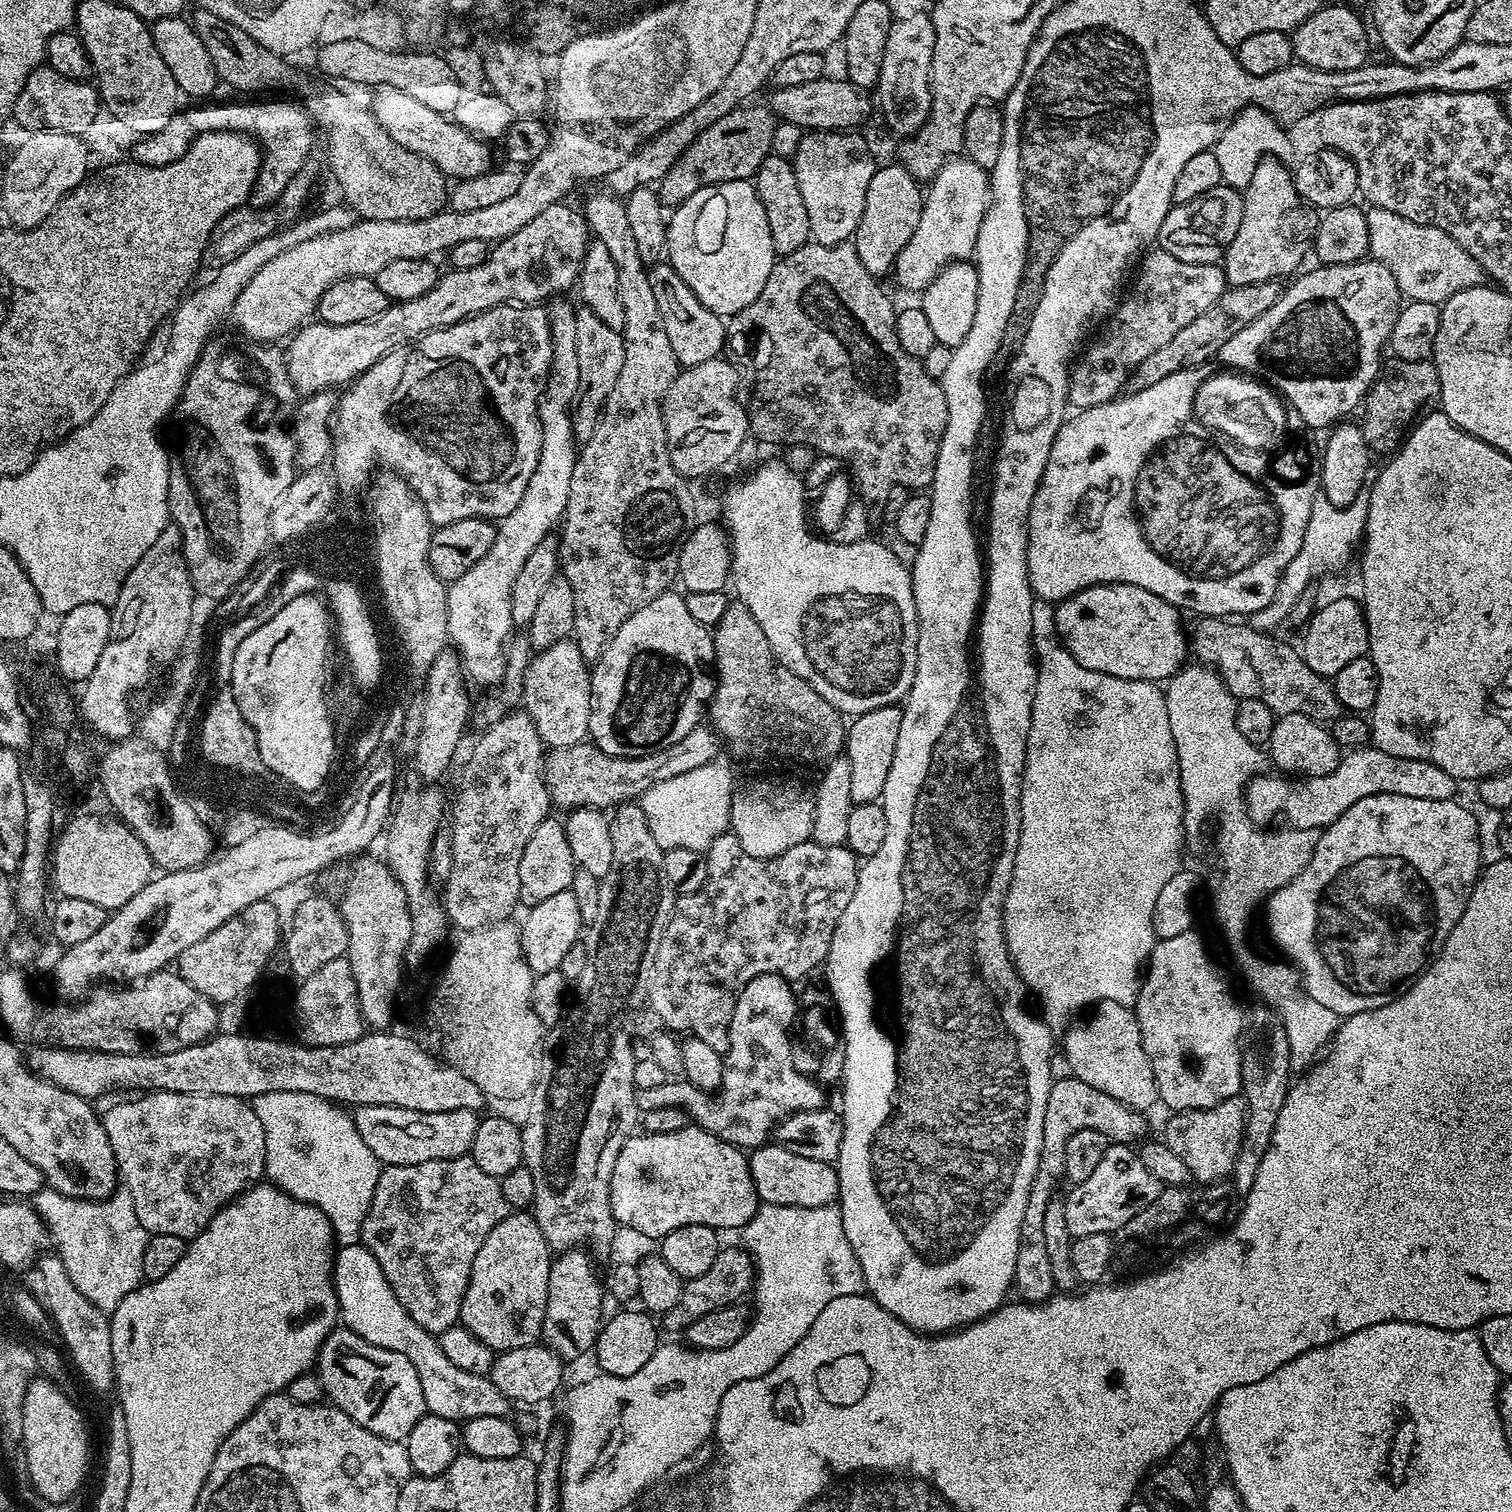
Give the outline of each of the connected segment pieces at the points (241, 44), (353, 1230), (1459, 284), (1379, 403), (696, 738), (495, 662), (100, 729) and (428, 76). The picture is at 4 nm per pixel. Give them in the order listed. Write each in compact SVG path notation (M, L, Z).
M202 7L195 9L196 13L190 16L192 29L202 38L202 46L206 46L206 54L210 54L210 62L214 62L216 79L221 85L229 84L240 92L268 92L264 94L291 94L297 101L302 102L302 107L308 113L313 125L318 126L319 131L328 135L327 167L332 167L332 176L344 195L343 203L357 217L365 220L421 220L430 218L434 213L441 211L446 204L446 177L438 170L434 162L430 162L419 152L406 150L406 146L398 146L394 138L389 138L380 131L380 123L371 107L359 104L348 92L339 88L336 82L329 82L324 78L311 76L300 68L295 68L294 63L289 62L284 56L279 56L266 50L246 30L234 26L234 22L226 22L226 18L218 18L218 14L207 12Z
M267 1092L264 1096L255 1097L254 1107L262 1121L262 1130L266 1130L264 1170L267 1179L296 1200L322 1210L330 1222L333 1237L341 1245L357 1243L360 1240L360 1227L376 1193L382 1165L374 1150L362 1142L355 1119L349 1113L347 1116L343 1107L330 1100L301 1092Z
M1369 207L1366 212L1366 226L1370 230L1371 259L1382 262L1394 274L1401 297L1418 302L1446 303L1458 290L1470 290L1485 283L1484 268L1450 234L1429 224L1410 222L1394 210Z
M1395 358L1385 359L1380 375L1376 377L1362 401L1364 417L1359 417L1358 420L1364 441L1368 444L1369 453L1395 453L1404 443L1408 433L1412 431L1418 417L1427 413L1439 398L1440 375L1431 359L1418 362L1406 362Z
M708 726L690 730L690 734L686 734L686 738L682 738L682 742L674 742L674 746L659 748L646 753L645 756L611 756L602 749L597 748L595 744L585 742L574 746L566 746L565 748L551 749L544 757L544 781L548 787L551 803L555 807L557 804L558 807L564 808L563 810L589 806L608 810L621 802L635 801L643 796L646 790L650 790L652 784L666 782L666 778L676 778L678 774L684 774L686 770L694 770L698 766L713 763L719 757L716 756L719 752L722 752L722 741Z
M556 298L547 305L546 311L552 335L552 366L536 411L542 444L534 474L530 474L530 482L518 506L514 506L512 513L496 524L496 537L490 550L486 550L486 554L482 554L482 558L462 574L462 578L447 585L449 643L460 657L465 677L471 683L489 688L499 685L505 674L506 643L514 630L510 614L510 590L514 590L514 578L518 578L518 570L522 570L534 546L545 543L549 539L548 531L561 523L566 498L570 498L570 474L574 474L578 455L570 418L572 403L577 403L581 389L574 334L576 308L568 305L564 298Z
M169 526L158 534L158 542L150 545L150 550L138 558L138 562L126 574L122 582L122 590L118 594L115 604L111 605L112 625L110 626L110 638L102 654L98 657L98 666L94 666L94 674L90 674L88 680L83 681L80 692L80 706L78 704L79 719L84 719L84 724L92 732L100 736L109 736L108 740L115 742L121 738L131 737L134 732L134 716L128 709L128 699L132 692L136 692L152 676L156 664L168 666L176 656L176 652L182 646L186 630L194 618L192 607L198 603L196 591L192 588L190 574L184 557L184 543L182 534Z
M341 40L321 45L316 53L316 64L321 71L319 73L330 80L346 80L362 86L374 86L373 88L402 90L416 102L441 114L451 113L462 99L461 83L454 81L452 75L449 75L447 59L442 56L434 60L429 51L392 53L361 40Z

